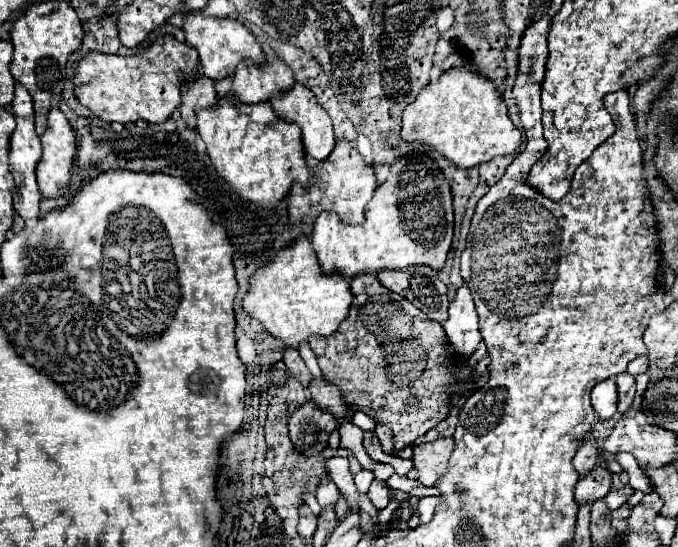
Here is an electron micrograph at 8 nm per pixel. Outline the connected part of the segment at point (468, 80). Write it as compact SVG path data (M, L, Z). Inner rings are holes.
M450 69L440 75L438 81L428 83L416 101L412 101L402 115L402 139L404 141L424 141L434 147L440 155L450 159L454 165L462 169L476 167L480 163L486 163L498 155L510 155L520 147L522 133L514 127L512 119L508 117L508 107L504 103L504 97L498 93L498 89L488 81L488 77L478 75L476 71L468 69Z

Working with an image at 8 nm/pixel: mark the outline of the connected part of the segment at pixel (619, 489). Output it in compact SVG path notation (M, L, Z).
M614 475L612 489L610 489L610 493L604 497L604 501L606 501L608 507L614 511L614 509L620 509L620 507L630 499L632 493L634 493L634 489L632 489L630 485L624 485L624 483L620 481L620 477Z

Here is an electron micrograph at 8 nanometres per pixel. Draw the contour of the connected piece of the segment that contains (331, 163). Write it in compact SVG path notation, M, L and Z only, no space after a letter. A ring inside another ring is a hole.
M338 141L328 161L316 161L306 155L306 165L310 169L308 189L300 189L300 185L296 185L288 197L288 213L292 223L314 221L322 211L336 211L340 219L350 225L364 221L366 203L372 199L376 189L376 175L372 165L362 159L356 147L352 147L348 141Z

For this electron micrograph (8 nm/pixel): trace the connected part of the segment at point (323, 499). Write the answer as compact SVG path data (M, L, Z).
M326 471L324 481L320 481L320 489L316 489L316 499L322 507L328 507L328 505L334 505L338 497L340 497L340 491L334 485L334 481L328 477L328 471Z

